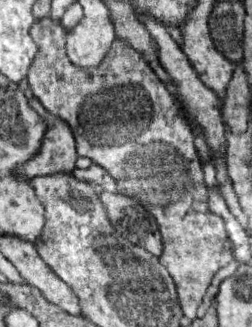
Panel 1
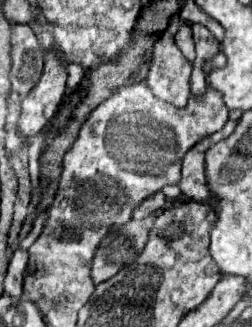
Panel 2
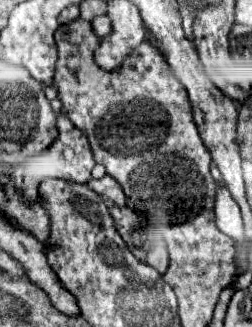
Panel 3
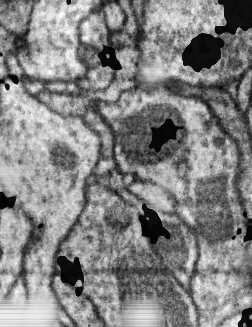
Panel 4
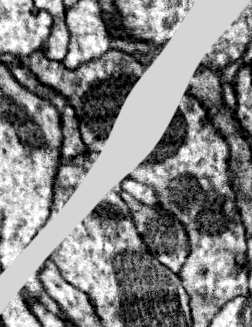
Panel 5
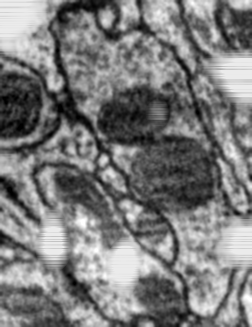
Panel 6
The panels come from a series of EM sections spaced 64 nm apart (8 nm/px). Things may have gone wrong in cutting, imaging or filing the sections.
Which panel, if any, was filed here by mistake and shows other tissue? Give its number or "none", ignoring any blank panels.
none

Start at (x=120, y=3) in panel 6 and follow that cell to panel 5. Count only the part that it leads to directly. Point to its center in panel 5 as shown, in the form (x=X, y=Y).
(x=89, y=36)

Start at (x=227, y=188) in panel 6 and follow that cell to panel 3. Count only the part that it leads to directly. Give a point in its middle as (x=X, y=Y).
(x=228, y=214)

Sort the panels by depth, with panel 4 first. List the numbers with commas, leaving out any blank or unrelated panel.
4, 5, 2, 1, 3, 6

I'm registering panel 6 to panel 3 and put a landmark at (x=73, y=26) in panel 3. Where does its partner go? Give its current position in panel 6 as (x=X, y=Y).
(x=69, y=18)

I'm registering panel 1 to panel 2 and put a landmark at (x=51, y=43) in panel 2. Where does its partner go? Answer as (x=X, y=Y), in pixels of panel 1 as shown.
(x=205, y=15)

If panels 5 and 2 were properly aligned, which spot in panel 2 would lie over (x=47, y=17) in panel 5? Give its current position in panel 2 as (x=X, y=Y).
(x=209, y=66)

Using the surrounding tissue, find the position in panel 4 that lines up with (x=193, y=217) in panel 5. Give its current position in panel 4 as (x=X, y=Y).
(x=196, y=222)

